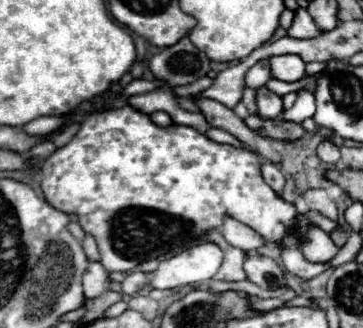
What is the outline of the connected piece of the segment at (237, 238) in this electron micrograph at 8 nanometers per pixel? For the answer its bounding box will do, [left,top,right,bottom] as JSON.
[220,217,264,251]

